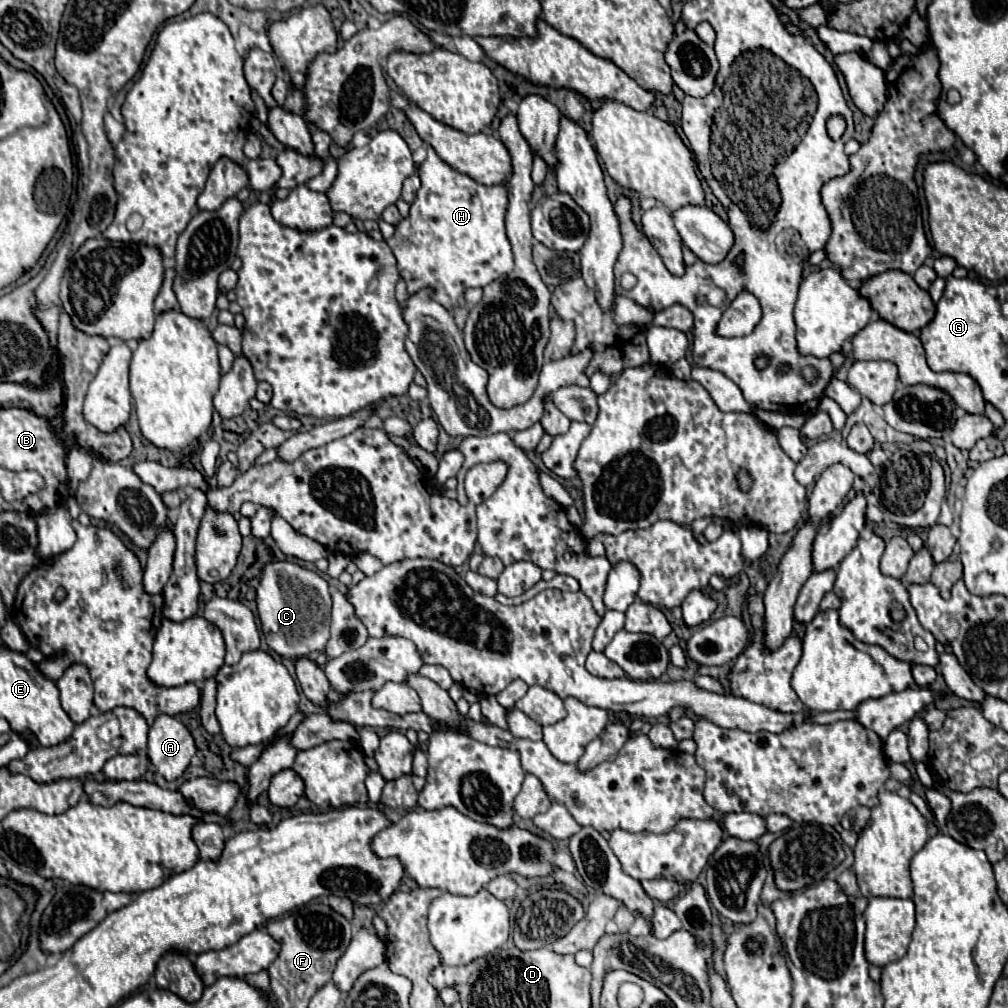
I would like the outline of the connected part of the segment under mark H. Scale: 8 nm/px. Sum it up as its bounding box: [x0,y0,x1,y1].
[387,146,513,308]

